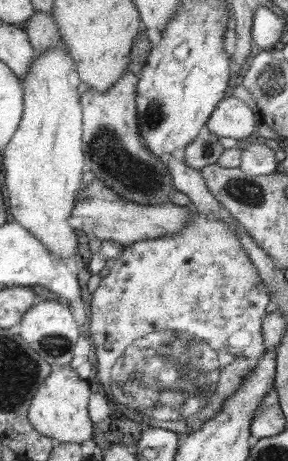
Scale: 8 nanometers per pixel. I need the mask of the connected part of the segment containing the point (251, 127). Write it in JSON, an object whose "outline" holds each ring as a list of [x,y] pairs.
{"outline":[[[226,98],[213,112],[207,128],[220,138],[242,140],[255,135],[261,117],[242,100]]]}

